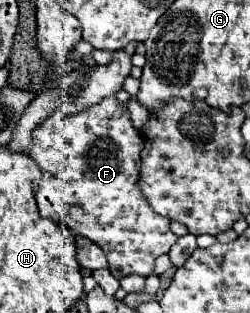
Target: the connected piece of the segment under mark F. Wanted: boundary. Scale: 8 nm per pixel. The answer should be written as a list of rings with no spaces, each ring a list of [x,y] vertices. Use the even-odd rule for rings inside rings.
[[[104,97],[98,107],[88,107],[88,111],[82,111],[78,115],[64,115],[62,111],[56,111],[52,117],[44,119],[40,127],[36,127],[32,141],[34,145],[30,147],[30,157],[42,169],[42,181],[36,193],[40,215],[60,223],[72,235],[86,237],[100,245],[108,257],[110,273],[116,279],[132,273],[148,277],[154,271],[156,257],[168,253],[178,237],[170,231],[170,219],[154,213],[148,201],[140,195],[138,173],[144,139],[134,129],[128,107],[120,105],[116,97]]]

